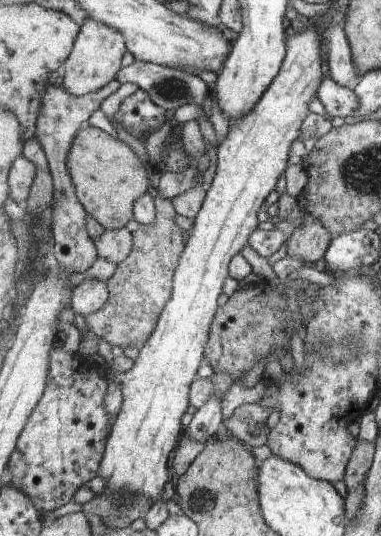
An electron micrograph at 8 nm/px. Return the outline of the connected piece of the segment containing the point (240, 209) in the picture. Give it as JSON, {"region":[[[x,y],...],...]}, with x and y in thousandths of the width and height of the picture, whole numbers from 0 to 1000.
{"region":[[[811,49],[793,60],[761,58],[751,75],[751,112],[730,144],[711,155],[690,183],[680,187],[659,213],[638,216],[627,228],[601,237],[596,256],[570,278],[570,315],[556,345],[535,373],[530,390],[514,403],[504,435],[488,451],[488,465],[470,483],[459,507],[457,547],[444,567],[417,593],[412,612],[391,638],[365,655],[352,681],[336,692],[299,700],[299,709],[318,715],[323,754],[283,817],[278,843],[262,868],[262,888],[281,899],[273,918],[328,916],[344,922],[375,922],[396,938],[412,937],[430,922],[444,896],[444,862],[449,847],[486,813],[486,797],[475,780],[496,765],[496,731],[501,716],[538,679],[541,653],[551,636],[554,608],[575,575],[575,552],[585,545],[585,526],[604,515],[604,493],[627,470],[656,455],[659,438],[696,422],[677,405],[685,384],[711,379],[722,347],[738,325],[748,325],[761,306],[772,265],[790,257],[790,239],[811,216],[811,190],[832,181],[848,157],[848,123],[843,123],[843,78],[856,52]]]}

